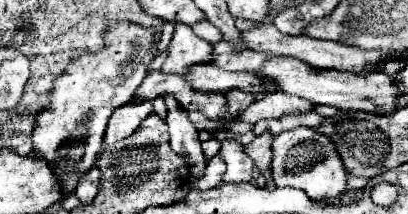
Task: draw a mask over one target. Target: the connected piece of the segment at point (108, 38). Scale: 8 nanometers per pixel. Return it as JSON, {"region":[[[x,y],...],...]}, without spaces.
{"region":[[[127,20],[109,22],[103,36],[103,50],[97,54],[81,54],[53,82],[49,96],[51,102],[37,114],[33,128],[33,148],[37,156],[49,162],[55,176],[61,180],[65,196],[71,194],[79,178],[95,166],[101,154],[109,116],[115,112],[115,108],[133,98],[137,86],[149,72],[149,64],[159,54],[157,42],[159,36],[155,36],[151,28],[143,28]]]}

